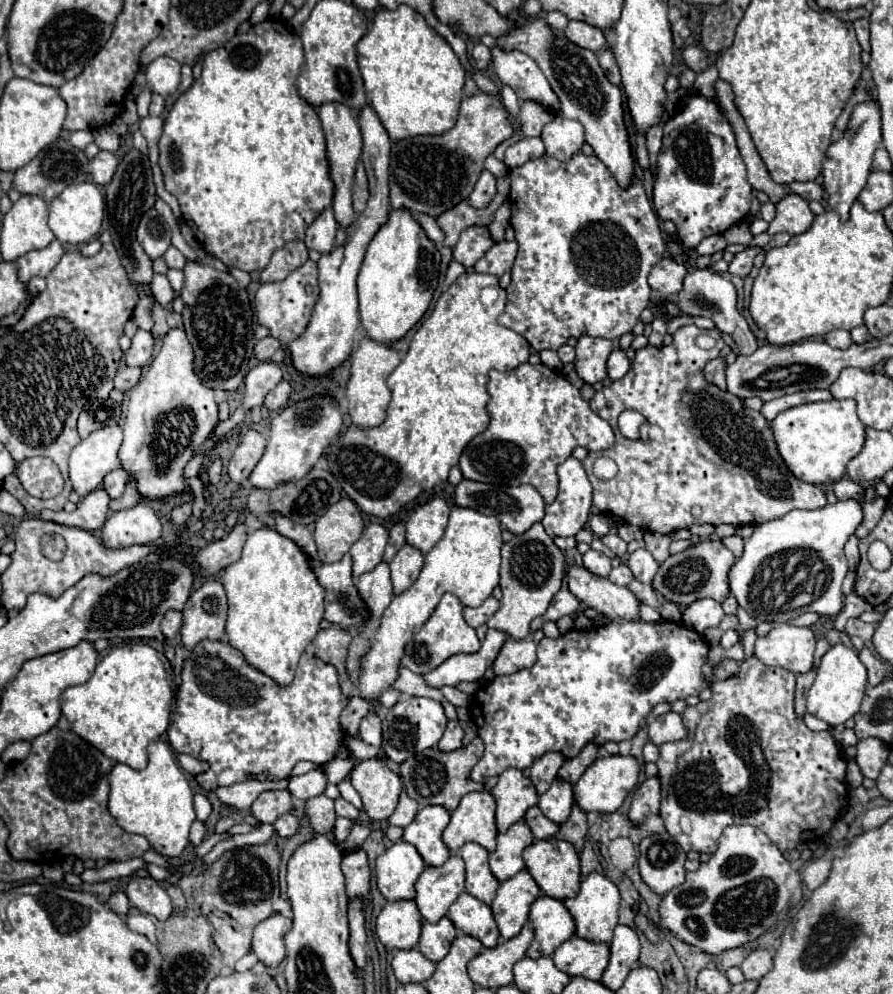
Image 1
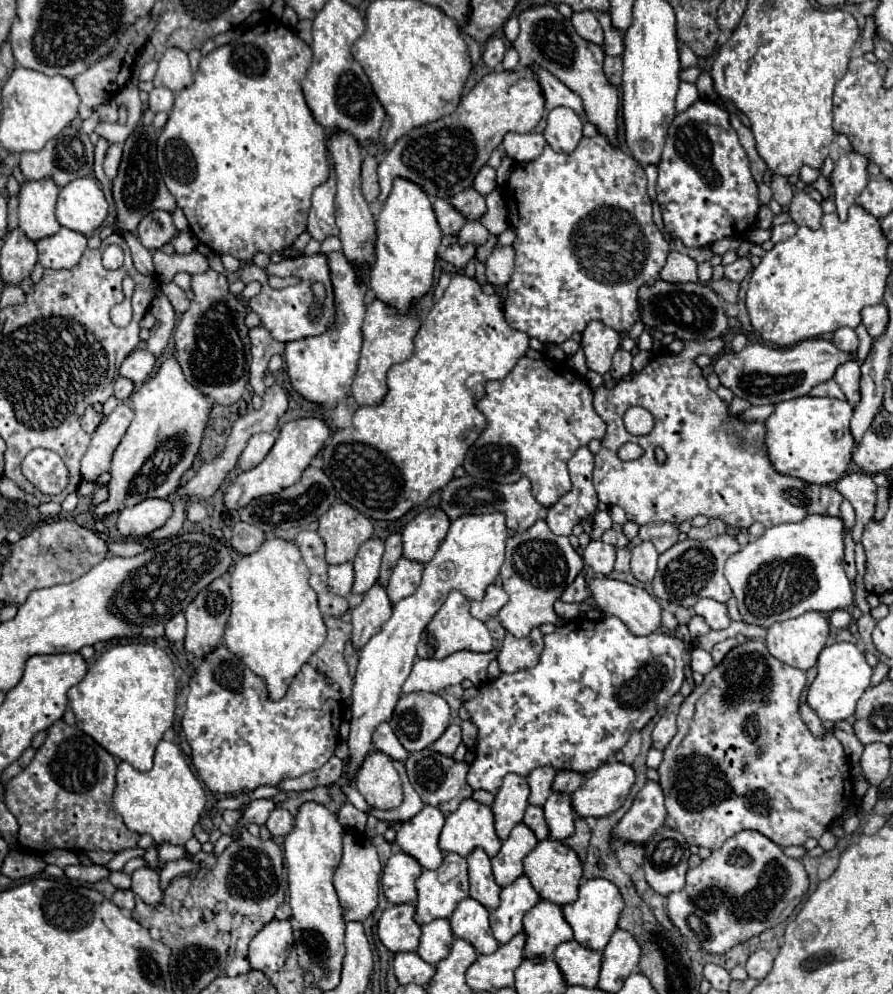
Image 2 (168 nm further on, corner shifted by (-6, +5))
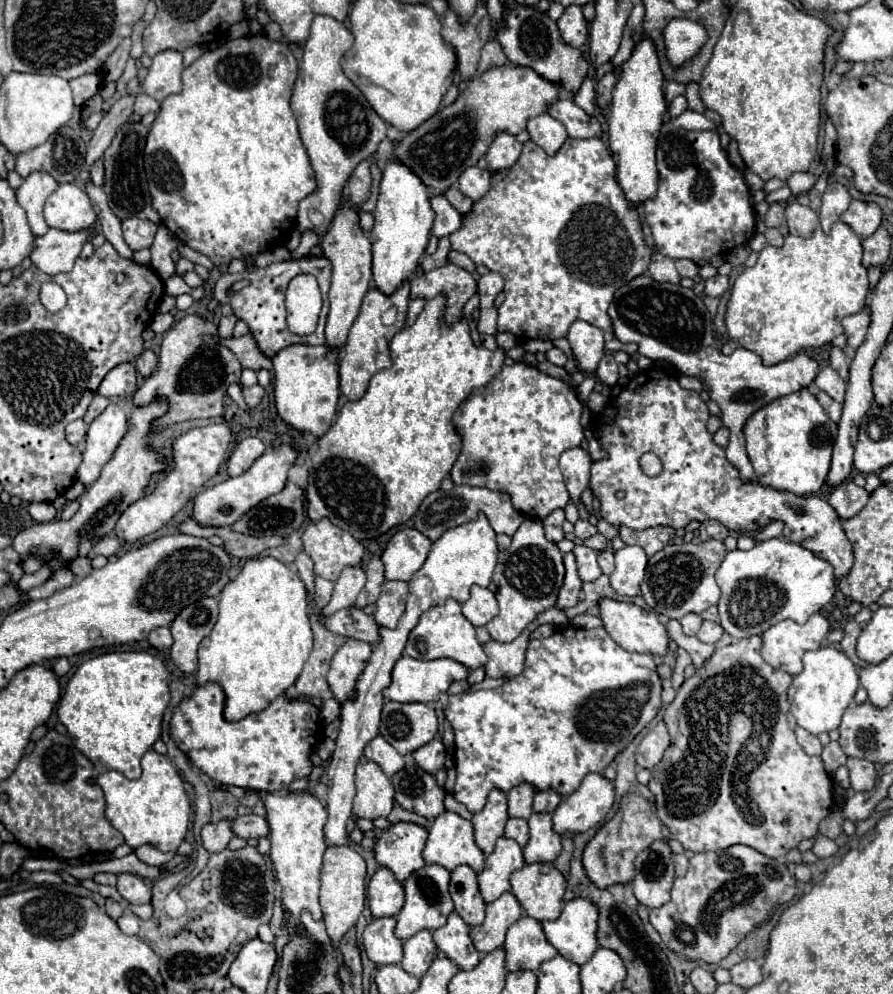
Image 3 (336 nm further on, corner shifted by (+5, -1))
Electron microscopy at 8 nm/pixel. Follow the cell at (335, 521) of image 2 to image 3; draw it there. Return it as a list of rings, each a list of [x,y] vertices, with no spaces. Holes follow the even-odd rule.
[[[328,518],[310,522],[302,534],[304,552],[314,562],[314,572],[332,582],[346,566],[360,564],[364,546],[346,530],[334,526]]]

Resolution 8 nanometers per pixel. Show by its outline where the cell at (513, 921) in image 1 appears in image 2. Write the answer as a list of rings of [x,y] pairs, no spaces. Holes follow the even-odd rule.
[[[521,876],[513,884],[501,890],[501,904],[497,910],[489,912],[489,922],[493,936],[499,944],[507,944],[515,934],[523,930],[523,916],[529,908],[539,902],[539,894],[533,890],[531,882]]]

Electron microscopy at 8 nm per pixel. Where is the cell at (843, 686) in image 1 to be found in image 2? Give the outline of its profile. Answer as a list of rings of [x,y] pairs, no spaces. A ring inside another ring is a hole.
[[[837,642],[825,646],[817,660],[817,676],[807,690],[807,704],[817,712],[817,716],[825,722],[845,720],[855,712],[855,704],[861,694],[871,684],[871,666],[865,660],[865,654],[851,642]]]

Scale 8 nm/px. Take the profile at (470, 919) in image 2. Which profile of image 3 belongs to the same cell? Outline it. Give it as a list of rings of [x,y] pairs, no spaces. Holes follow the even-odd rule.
[[[452,912],[448,922],[434,930],[432,936],[436,948],[454,960],[462,970],[472,970],[480,962],[480,954],[470,938],[470,926],[456,912]]]

